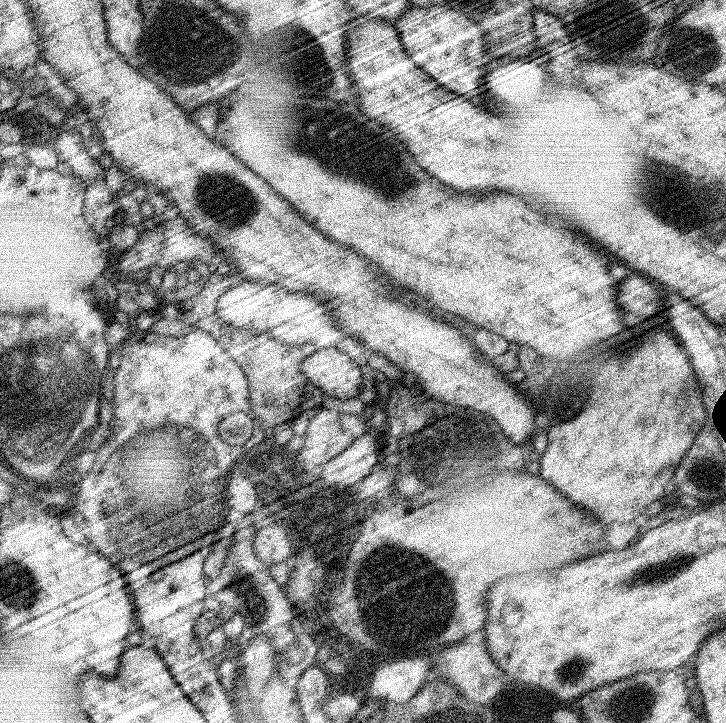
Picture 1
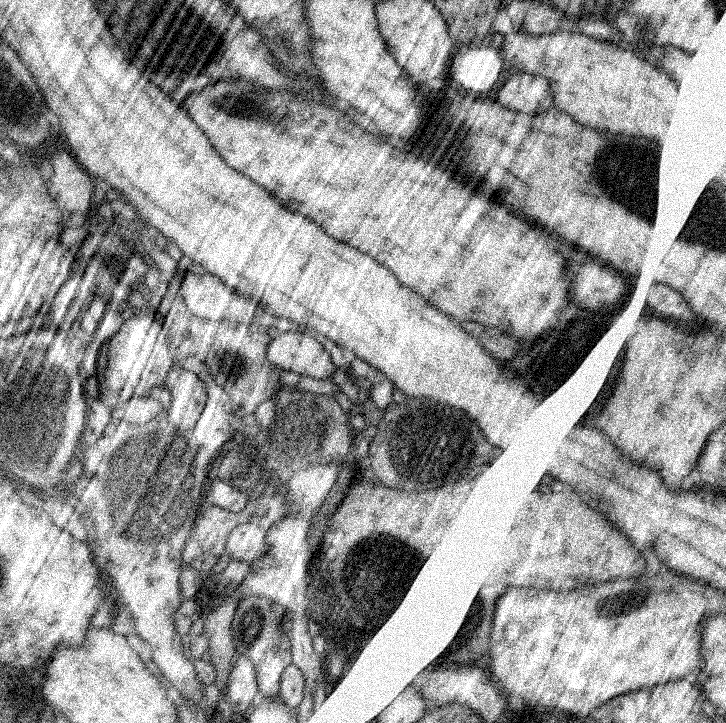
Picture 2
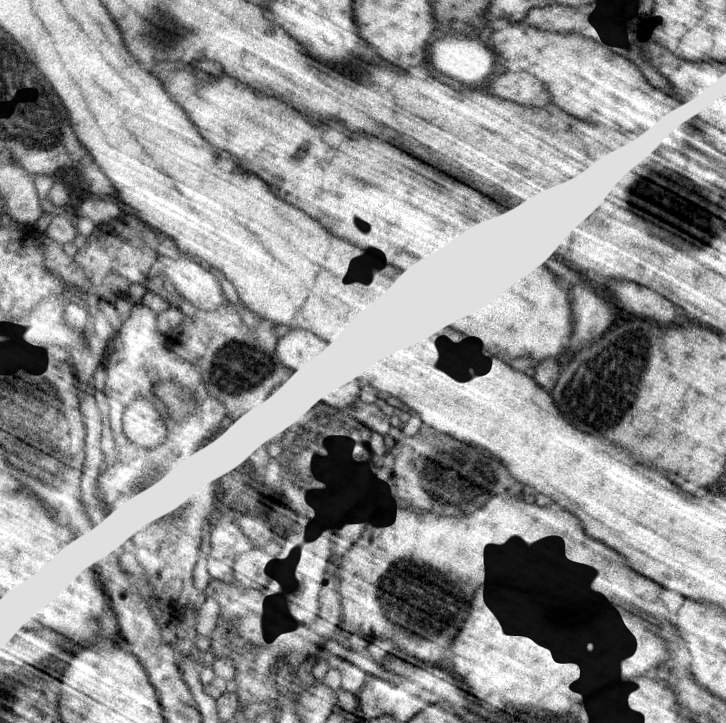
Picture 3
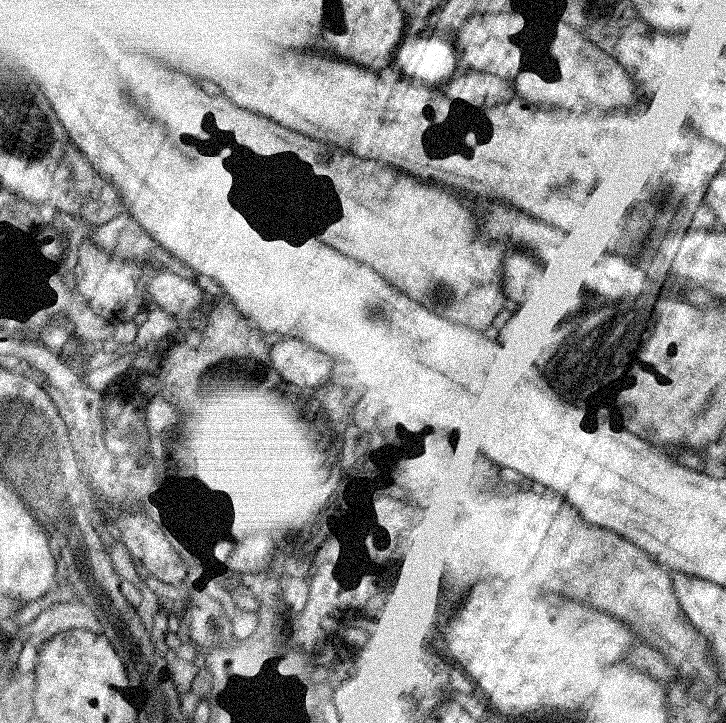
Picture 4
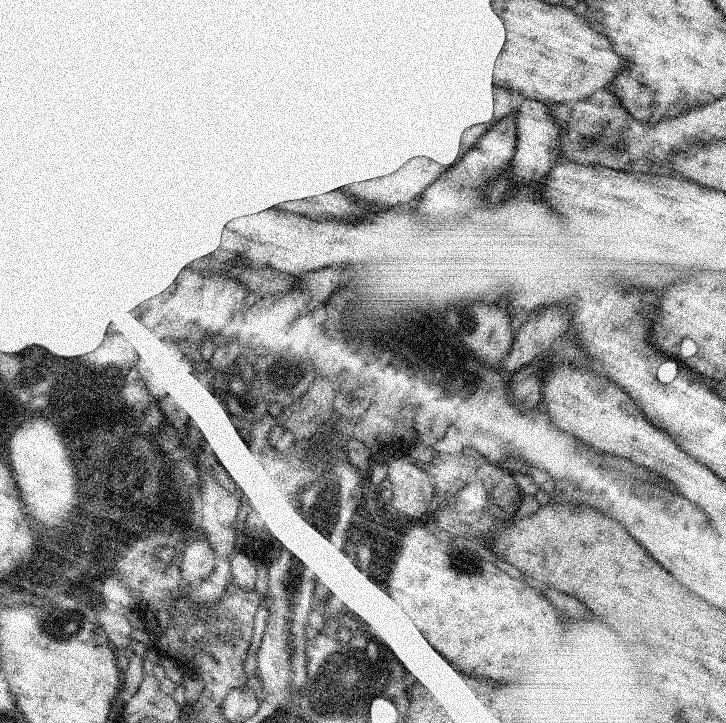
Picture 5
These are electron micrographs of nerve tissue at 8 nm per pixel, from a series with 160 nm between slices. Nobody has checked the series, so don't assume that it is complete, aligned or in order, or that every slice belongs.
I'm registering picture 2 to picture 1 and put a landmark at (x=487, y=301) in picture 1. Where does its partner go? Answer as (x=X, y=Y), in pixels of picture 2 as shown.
(x=458, y=283)

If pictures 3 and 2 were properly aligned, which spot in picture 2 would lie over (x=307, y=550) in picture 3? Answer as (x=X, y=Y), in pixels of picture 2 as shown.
(x=282, y=525)

